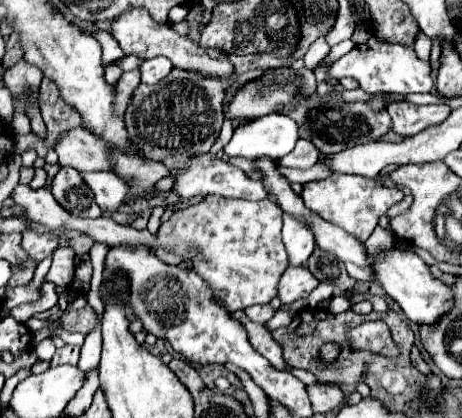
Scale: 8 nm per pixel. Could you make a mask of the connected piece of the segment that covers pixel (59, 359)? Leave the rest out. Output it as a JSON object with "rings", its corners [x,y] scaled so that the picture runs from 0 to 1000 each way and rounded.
{"rings":[[[134,828],[134,833],[121,837],[117,856],[108,861],[108,880],[134,876],[134,871],[156,871],[156,876],[165,876],[169,847],[173,847],[173,833],[169,833],[169,828]]]}

